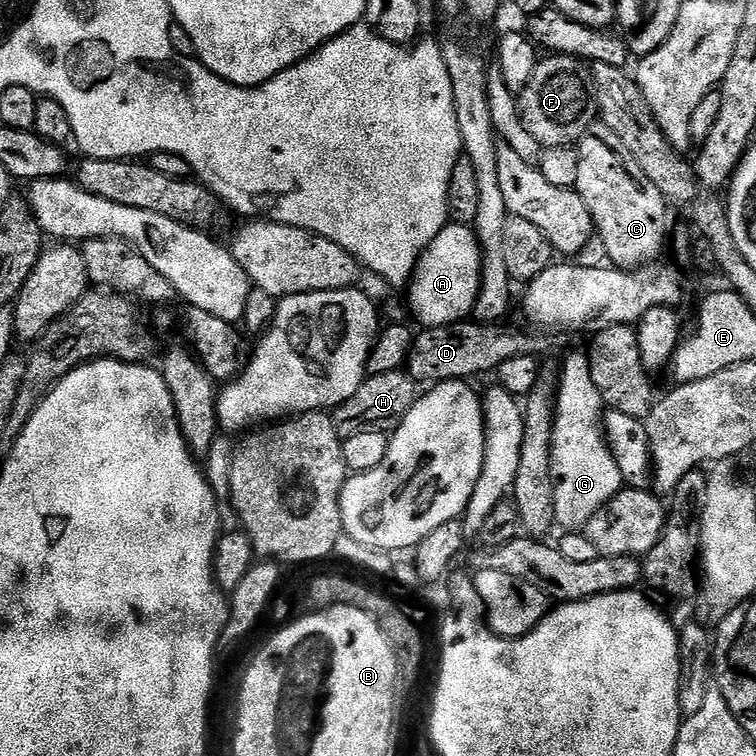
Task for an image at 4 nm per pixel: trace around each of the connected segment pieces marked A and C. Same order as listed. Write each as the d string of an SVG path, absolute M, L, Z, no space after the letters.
M449 222L445 224L434 242L420 256L416 271L407 285L407 303L411 315L424 328L447 328L467 321L473 315L480 289L480 271L484 257L475 231L469 225Z
M597 122L588 129L576 148L578 154L578 178L574 185L583 197L592 214L598 240L604 243L604 252L611 263L625 270L639 270L661 259L660 251L664 248L664 239L668 236L668 210L670 203L646 176L638 158L622 142L622 138L614 130L610 130L602 122Z

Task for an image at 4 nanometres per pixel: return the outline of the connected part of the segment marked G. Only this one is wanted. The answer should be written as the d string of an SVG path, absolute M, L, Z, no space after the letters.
M585 353L574 354L561 365L552 426L551 474L556 524L578 530L624 486L621 470L610 454L603 428L604 403L590 374Z

